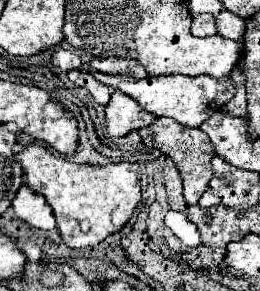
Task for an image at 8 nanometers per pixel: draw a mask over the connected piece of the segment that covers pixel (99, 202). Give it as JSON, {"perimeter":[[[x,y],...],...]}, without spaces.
{"perimeter":[[[27,145],[17,153],[17,161],[23,167],[27,185],[51,205],[57,229],[63,241],[73,249],[99,245],[105,237],[121,231],[141,203],[139,177],[131,163],[111,163],[103,167],[77,165],[65,157],[53,155],[41,145]]]}

